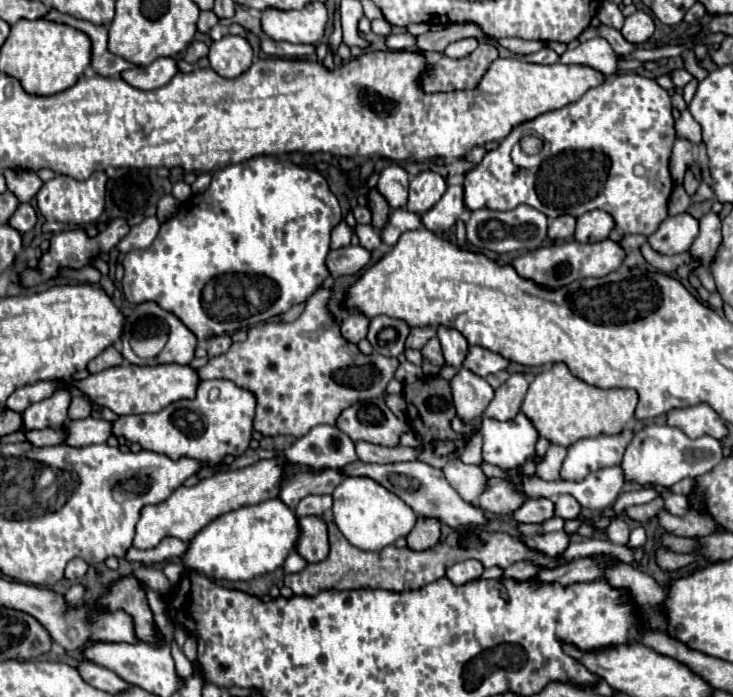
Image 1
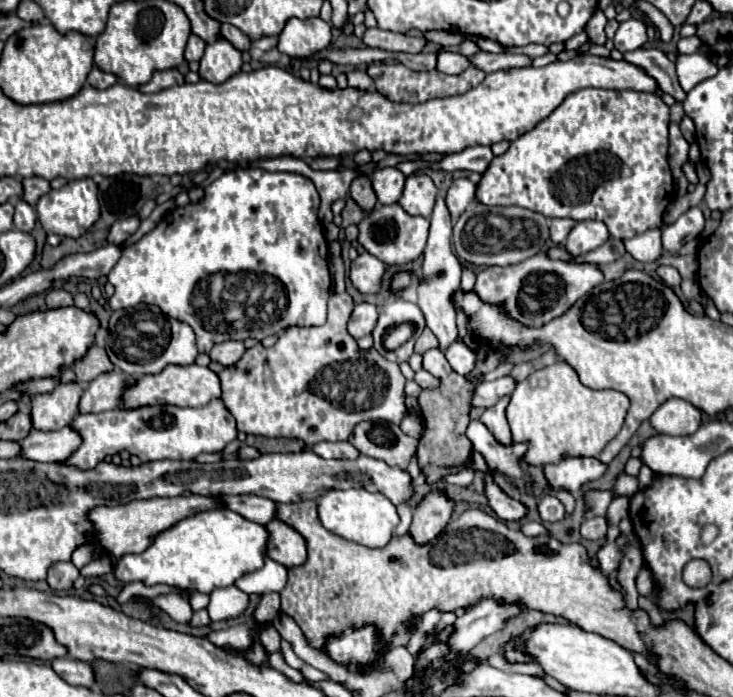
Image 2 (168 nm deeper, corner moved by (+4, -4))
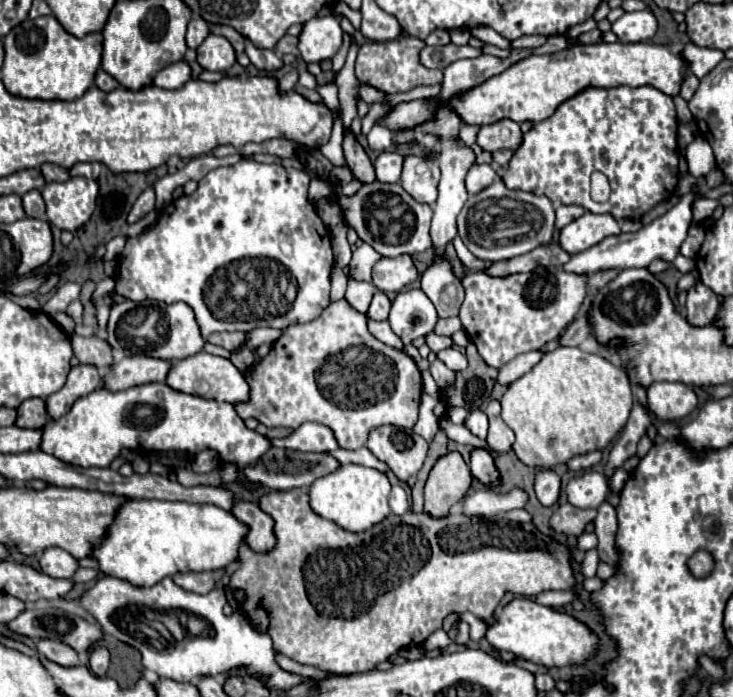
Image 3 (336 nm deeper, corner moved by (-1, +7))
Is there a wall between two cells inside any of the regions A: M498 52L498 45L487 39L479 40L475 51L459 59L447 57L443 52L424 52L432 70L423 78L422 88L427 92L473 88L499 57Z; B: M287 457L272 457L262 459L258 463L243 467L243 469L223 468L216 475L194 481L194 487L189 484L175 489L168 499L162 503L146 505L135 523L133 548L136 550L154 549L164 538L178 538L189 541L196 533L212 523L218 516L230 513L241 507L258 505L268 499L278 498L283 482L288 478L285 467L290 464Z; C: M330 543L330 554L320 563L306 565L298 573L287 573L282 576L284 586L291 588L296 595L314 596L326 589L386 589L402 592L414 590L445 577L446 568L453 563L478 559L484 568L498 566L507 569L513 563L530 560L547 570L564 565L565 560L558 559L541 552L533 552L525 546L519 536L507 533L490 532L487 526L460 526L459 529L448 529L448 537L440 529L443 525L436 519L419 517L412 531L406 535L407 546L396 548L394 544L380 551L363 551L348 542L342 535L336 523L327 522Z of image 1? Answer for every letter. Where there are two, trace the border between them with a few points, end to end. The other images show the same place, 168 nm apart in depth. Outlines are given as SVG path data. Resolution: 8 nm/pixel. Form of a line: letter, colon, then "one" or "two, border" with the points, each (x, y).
A: one
B: one
C: two, border (442, 536), (430, 548), (423, 550), (413, 550), (406, 546)

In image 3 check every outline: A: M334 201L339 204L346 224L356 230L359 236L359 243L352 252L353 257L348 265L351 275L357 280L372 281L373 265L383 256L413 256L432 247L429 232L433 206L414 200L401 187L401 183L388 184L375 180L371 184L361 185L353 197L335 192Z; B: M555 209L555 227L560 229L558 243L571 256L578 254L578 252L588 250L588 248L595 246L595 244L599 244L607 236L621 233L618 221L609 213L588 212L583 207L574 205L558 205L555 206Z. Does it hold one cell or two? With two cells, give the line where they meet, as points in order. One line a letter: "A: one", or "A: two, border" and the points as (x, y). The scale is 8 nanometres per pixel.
A: two, border (359, 242), (365, 241), (381, 256)
B: two, border (585, 210), (576, 219), (573, 219), (560, 229)

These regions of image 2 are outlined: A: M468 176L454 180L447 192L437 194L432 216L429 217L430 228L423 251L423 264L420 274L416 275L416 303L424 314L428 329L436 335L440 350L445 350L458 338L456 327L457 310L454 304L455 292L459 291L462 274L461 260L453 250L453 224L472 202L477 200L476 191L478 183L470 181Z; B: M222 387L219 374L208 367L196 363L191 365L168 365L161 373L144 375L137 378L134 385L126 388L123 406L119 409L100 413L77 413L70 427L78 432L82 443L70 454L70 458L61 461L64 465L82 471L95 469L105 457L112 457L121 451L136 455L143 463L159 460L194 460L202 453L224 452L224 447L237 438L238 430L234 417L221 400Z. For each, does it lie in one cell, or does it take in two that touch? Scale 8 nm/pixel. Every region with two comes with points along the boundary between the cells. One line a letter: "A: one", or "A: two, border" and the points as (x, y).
A: two, border (444, 193), (447, 211), (454, 222)
B: two, border (220, 399), (215, 398), (199, 407), (174, 404), (145, 404), (131, 408), (123, 406)

